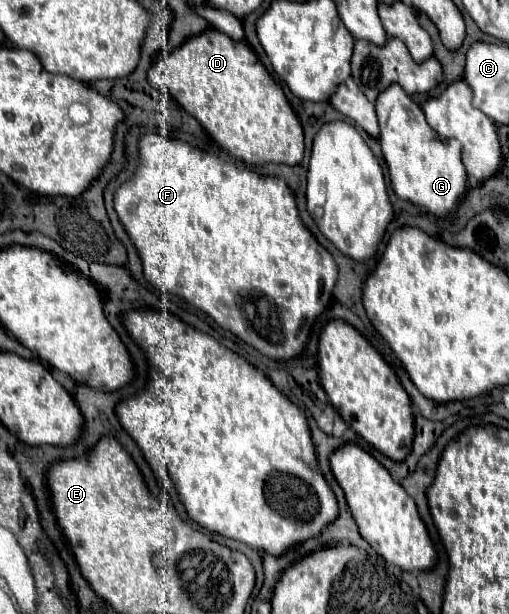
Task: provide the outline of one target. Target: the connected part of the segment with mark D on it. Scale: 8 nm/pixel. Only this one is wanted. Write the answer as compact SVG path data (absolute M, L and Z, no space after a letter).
M208 28L206 32L192 36L180 48L176 48L165 57L166 68L162 72L164 80L160 82L161 91L172 94L178 104L194 116L204 130L232 156L244 160L246 164L288 164L294 166L304 156L304 132L298 116L294 114L288 98L280 84L268 74L264 64L256 58L256 54L244 42L234 42L226 34Z

